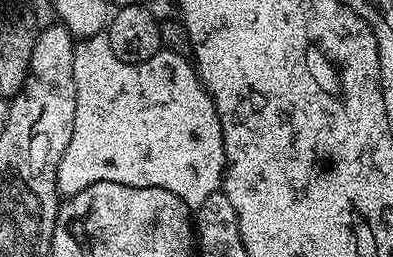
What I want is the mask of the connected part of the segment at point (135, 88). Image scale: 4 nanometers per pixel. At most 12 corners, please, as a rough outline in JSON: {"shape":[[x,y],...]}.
{"shape":[[74,45],[65,198],[221,192],[224,140],[195,64]]}

